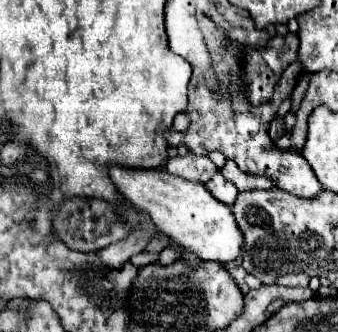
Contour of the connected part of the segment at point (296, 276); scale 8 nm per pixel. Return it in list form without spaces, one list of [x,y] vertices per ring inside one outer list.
[[[288,273],[288,275],[282,275],[276,279],[278,285],[288,285],[288,287],[308,287],[310,283],[310,275],[304,275],[304,273]]]

